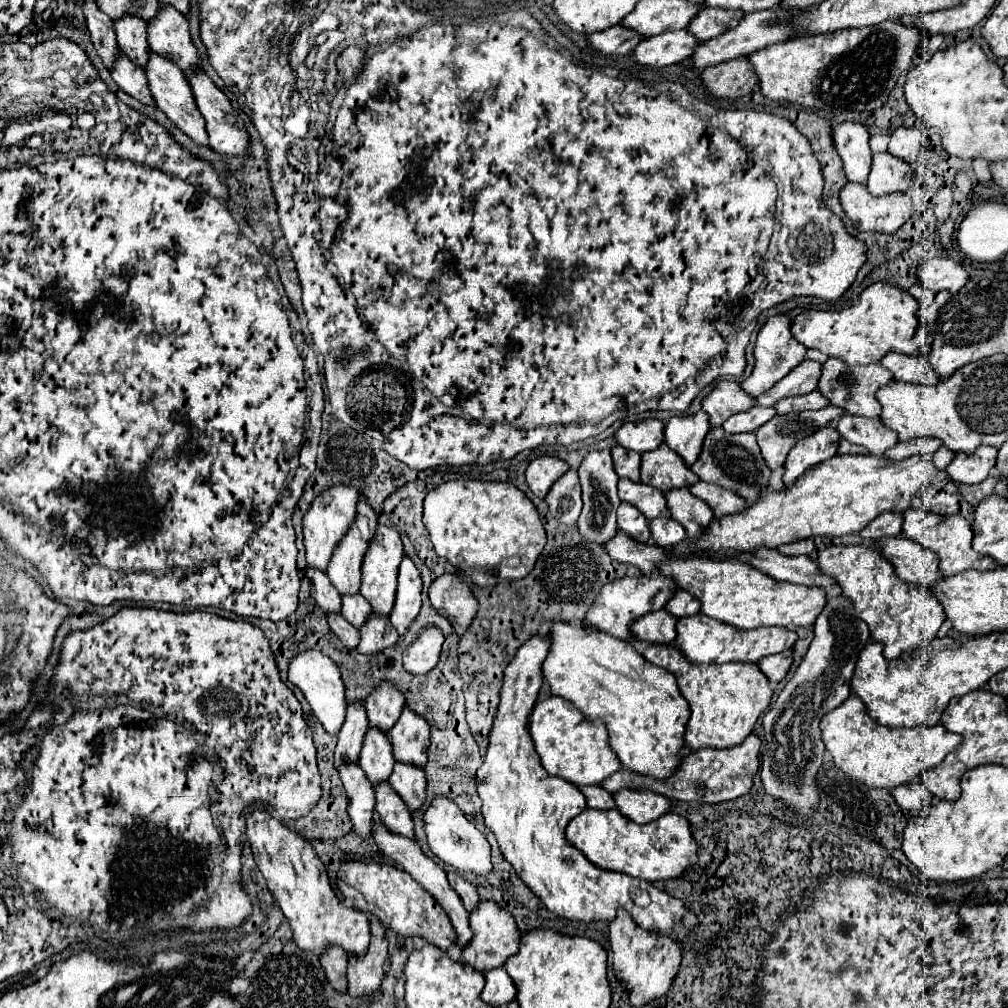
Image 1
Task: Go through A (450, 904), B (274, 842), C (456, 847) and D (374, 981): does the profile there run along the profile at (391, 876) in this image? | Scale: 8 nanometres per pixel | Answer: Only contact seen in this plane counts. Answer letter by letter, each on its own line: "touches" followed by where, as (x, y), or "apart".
A: touches (433, 899)
B: touches (361, 911)
C: apart
D: touches (378, 920)

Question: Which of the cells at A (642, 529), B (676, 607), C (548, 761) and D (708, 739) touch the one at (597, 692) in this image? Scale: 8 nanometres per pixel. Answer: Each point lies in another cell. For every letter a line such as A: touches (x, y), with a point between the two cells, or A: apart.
A: apart
B: apart
C: touches (592, 720)
D: touches (677, 687)

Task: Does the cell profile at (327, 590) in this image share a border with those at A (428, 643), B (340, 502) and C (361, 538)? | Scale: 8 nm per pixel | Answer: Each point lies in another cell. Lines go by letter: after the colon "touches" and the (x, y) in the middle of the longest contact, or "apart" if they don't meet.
A: apart
B: touches (316, 568)
C: touches (333, 584)

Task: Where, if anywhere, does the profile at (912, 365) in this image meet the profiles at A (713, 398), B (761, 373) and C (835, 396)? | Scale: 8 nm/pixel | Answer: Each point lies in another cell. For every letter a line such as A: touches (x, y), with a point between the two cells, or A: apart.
A: apart
B: apart
C: touches (887, 369)

